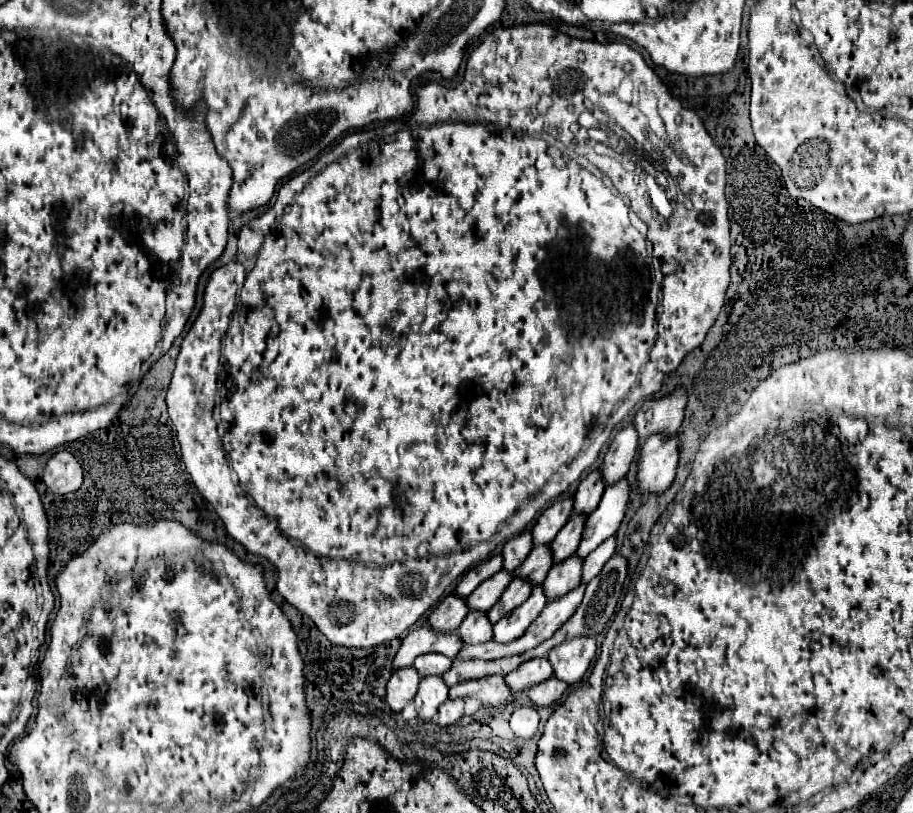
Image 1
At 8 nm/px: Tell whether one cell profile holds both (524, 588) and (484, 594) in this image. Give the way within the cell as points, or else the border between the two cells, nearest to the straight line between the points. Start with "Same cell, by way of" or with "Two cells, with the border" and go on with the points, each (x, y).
Two cells, with the border (487, 612), (497, 603), (503, 591), (509, 586), (512, 576)

